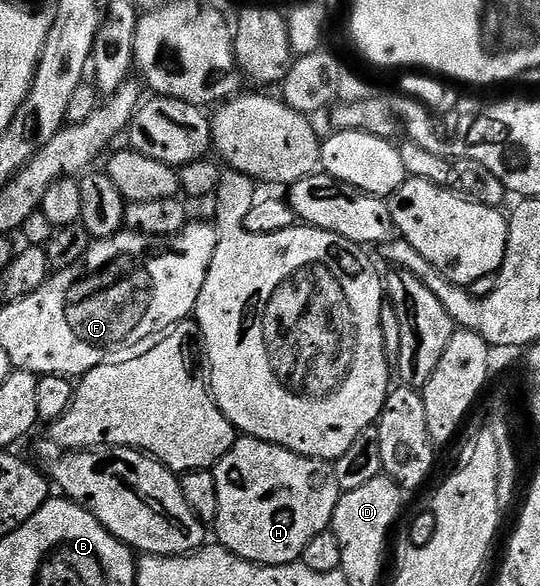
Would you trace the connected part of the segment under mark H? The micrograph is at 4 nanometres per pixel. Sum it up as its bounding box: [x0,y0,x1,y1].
[213,437,341,567]

